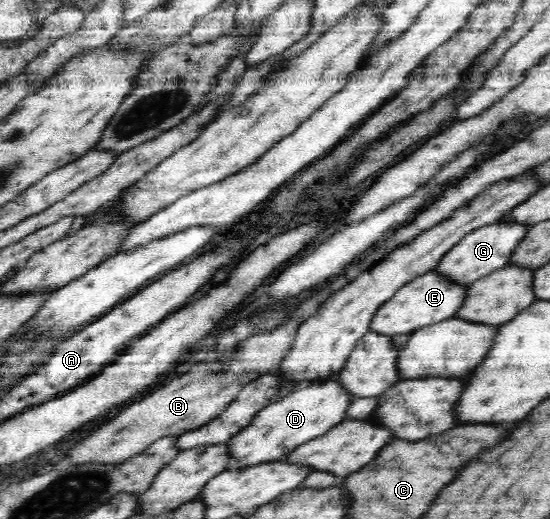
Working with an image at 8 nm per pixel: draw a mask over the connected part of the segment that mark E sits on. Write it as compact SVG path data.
M432 271L418 275L412 282L405 283L384 302L373 314L369 330L386 337L412 333L412 330L440 322L456 314L465 300L466 286L452 283L450 280Z

